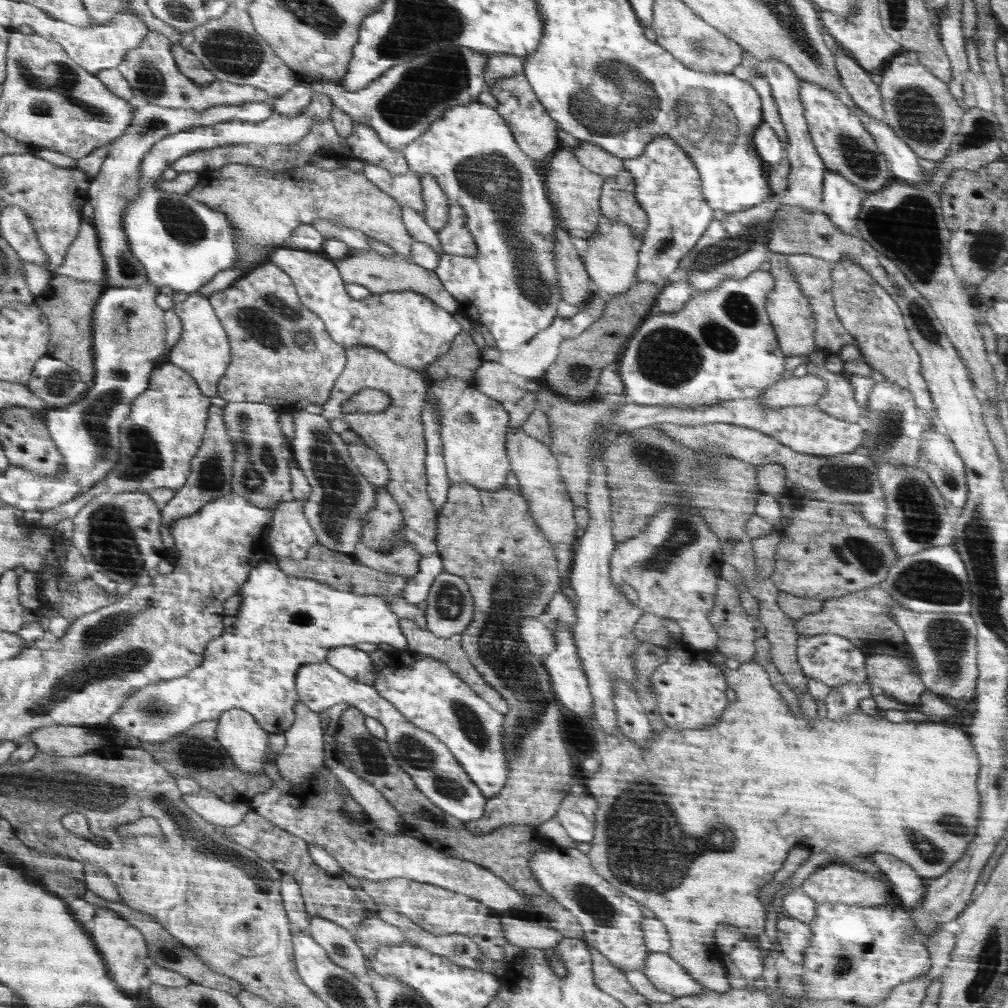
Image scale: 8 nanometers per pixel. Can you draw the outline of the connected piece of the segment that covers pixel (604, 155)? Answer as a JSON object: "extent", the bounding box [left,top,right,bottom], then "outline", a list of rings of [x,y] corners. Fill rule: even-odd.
{"extent":[570,140,623,178],"outline":[[[579,140],[579,142],[580,147],[570,148],[570,150],[578,156],[578,160],[587,169],[605,178],[616,176],[618,172],[623,170],[623,160],[621,158],[606,152],[603,148],[591,142],[585,140]]]}

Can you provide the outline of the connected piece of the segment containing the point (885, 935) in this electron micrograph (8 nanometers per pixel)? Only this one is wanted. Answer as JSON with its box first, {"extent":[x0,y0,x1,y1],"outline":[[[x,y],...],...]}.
{"extent":[799,892,929,1007],"outline":[[[894,892],[884,905],[870,909],[843,903],[814,904],[814,921],[809,922],[814,935],[799,971],[808,996],[871,1007],[886,998],[894,986],[927,973],[929,938],[915,928],[908,911],[909,906]]]}

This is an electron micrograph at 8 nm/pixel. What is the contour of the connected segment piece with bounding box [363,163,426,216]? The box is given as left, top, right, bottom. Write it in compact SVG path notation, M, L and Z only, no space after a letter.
M366 163L363 169L364 176L370 176L370 180L382 189L382 192L389 193L394 200L398 201L402 210L405 206L411 206L422 216L426 207L421 177L412 172L404 174L391 173L389 169L380 165Z

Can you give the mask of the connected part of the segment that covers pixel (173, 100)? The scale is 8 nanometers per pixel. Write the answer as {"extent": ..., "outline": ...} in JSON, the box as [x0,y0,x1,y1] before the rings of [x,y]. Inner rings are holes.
{"extent":[119,30,270,112],"outline":[[[152,30],[142,46],[131,50],[126,61],[120,65],[119,70],[133,85],[134,94],[139,103],[204,112],[224,104],[240,105],[270,100],[270,94],[265,90],[248,84],[240,86],[227,80],[218,80],[217,84],[199,85],[179,69],[178,60],[173,51],[174,45],[176,44],[171,38]]]}

